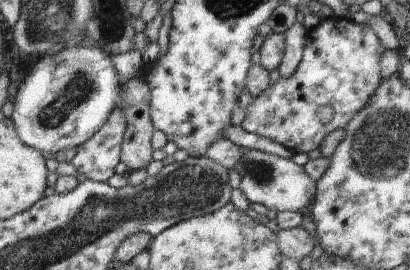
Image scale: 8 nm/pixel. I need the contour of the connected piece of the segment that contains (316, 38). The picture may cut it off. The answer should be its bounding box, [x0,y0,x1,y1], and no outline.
[241,16,386,154]

